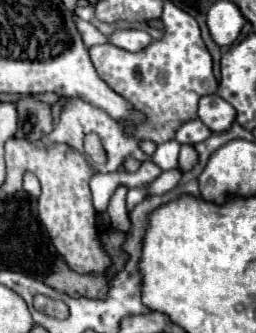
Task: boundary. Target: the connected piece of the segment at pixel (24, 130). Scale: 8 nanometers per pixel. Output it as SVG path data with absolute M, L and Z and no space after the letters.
M20 96L16 100L18 110L18 132L16 138L24 140L42 140L52 130L52 112L50 104L38 100L36 96Z

